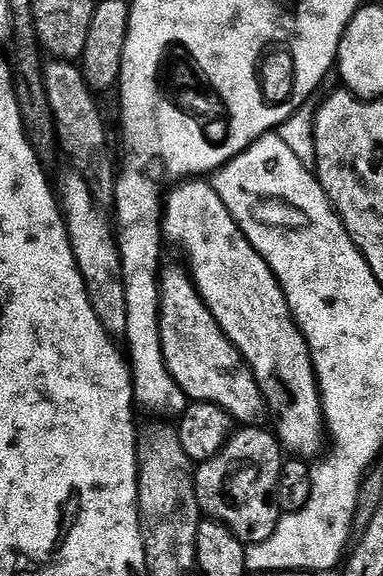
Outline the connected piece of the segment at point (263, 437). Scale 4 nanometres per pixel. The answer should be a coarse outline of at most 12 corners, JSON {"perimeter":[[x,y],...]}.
{"perimeter":[[244,426],[198,468],[220,480],[240,539],[270,538],[282,519],[286,452],[275,431]]}

